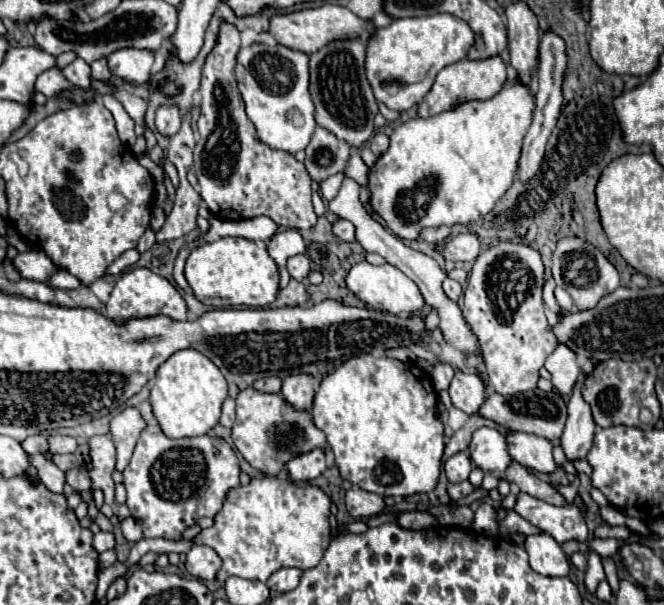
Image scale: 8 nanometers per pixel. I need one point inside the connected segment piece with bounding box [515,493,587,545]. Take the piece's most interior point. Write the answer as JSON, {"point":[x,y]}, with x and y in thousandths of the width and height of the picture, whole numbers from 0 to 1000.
{"point":[849,866]}

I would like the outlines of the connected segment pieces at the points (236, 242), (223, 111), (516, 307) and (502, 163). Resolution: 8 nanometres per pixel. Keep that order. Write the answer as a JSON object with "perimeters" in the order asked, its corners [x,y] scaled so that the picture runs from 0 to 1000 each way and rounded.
{"perimeters":[[[[336,392],[291,412],[279,438],[279,458],[294,491],[315,507],[330,507],[333,494],[342,494],[351,507],[402,507],[420,484],[420,445],[414,431],[399,408],[387,408],[366,392]]],[[[336,38],[330,51],[330,68],[309,101],[300,147],[306,164],[303,164],[303,193],[297,200],[300,233],[294,243],[291,279],[300,296],[303,329],[312,336],[315,349],[333,362],[372,362],[402,355],[426,379],[468,379],[477,369],[477,355],[468,336],[465,286],[459,283],[459,273],[447,266],[438,253],[408,246],[402,236],[393,236],[393,230],[387,230],[387,213],[381,210],[381,203],[375,203],[375,193],[369,190],[369,170],[363,170],[363,154],[354,131],[360,81],[363,81],[360,51],[351,41]]],[[[764,398],[727,415],[706,455],[697,524],[709,534],[721,560],[736,633],[752,653],[779,653],[806,643],[812,610],[839,574],[815,501],[818,468],[821,451],[812,418],[788,402]]],[[[773,134],[770,144],[758,144],[742,164],[706,167],[688,177],[688,183],[670,183],[643,197],[625,193],[598,207],[592,213],[586,246],[556,283],[556,332],[562,349],[598,392],[616,398],[628,398],[640,375],[679,375],[724,362],[745,342],[776,296],[785,236],[800,207],[800,180],[800,147]]]]}

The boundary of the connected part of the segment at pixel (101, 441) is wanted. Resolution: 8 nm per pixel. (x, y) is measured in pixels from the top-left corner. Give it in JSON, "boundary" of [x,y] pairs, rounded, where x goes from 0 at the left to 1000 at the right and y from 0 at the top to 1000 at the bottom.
{"boundary":[[[143,719],[131,729],[134,736],[134,788],[137,788],[137,808],[152,808],[158,818],[161,835],[173,835],[173,798],[167,792],[167,782],[173,779],[173,739],[170,726],[164,719]]]}

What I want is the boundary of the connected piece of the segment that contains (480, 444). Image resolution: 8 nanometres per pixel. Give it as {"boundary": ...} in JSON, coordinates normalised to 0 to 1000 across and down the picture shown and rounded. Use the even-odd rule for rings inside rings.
{"boundary":[[[724,706],[712,716],[706,752],[709,762],[718,772],[724,772],[730,782],[748,779],[752,785],[758,785],[770,765],[761,719],[742,706]]]}

